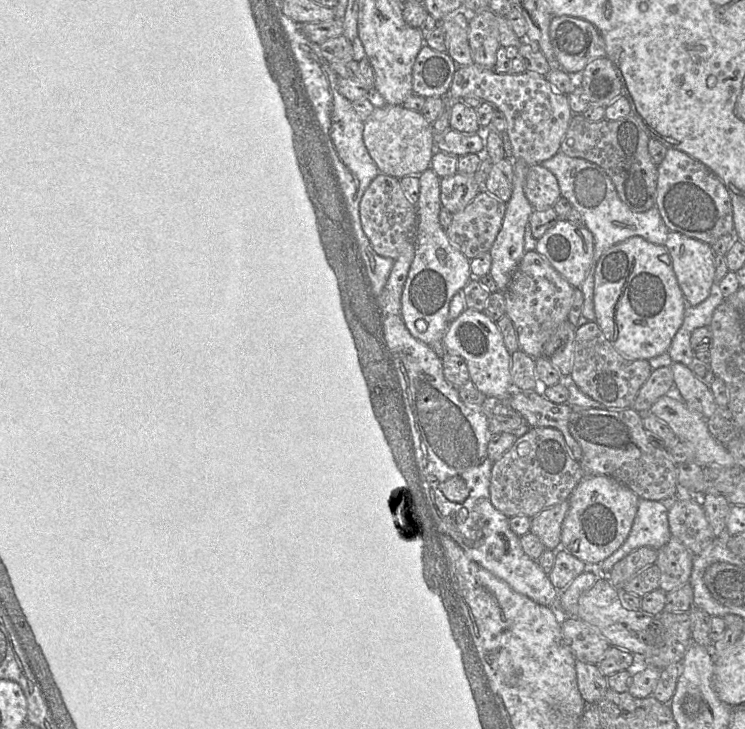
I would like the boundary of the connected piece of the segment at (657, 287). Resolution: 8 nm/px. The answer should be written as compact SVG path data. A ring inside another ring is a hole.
M632 236L604 251L594 273L596 322L613 347L624 357L650 360L668 353L684 319L686 300L665 245Z

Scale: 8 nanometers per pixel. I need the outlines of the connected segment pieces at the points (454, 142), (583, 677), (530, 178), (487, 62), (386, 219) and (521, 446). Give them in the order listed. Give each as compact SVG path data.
M452 128L448 129L435 145L437 151L455 156L477 154L483 151L484 147L484 131L477 134L464 134Z
M576 660L575 670L579 692L586 704L593 704L601 700L609 686L598 666Z
M541 164L528 166L525 194L533 208L538 210L553 208L561 197L557 178Z
M485 9L469 13L469 45L475 64L494 69L499 41L498 15Z
M379 173L370 183L360 201L362 228L374 250L381 256L397 259L408 248L415 246L418 232L416 205L405 195L400 178Z
M529 427L513 446L492 465L490 500L508 519L527 516L532 519L545 509L569 500L585 474L572 456L560 431L552 427Z

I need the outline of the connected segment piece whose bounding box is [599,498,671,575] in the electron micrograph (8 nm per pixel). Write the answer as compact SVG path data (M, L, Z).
M639 499L638 510L629 536L618 550L599 564L602 575L608 575L613 566L633 550L647 546L658 551L669 541L670 537L668 502Z

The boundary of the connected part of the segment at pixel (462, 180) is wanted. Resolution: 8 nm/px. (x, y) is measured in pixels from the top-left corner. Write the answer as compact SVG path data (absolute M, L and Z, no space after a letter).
M456 173L452 176L441 178L440 199L442 208L452 214L463 210L476 195L484 190L474 178L474 175Z

